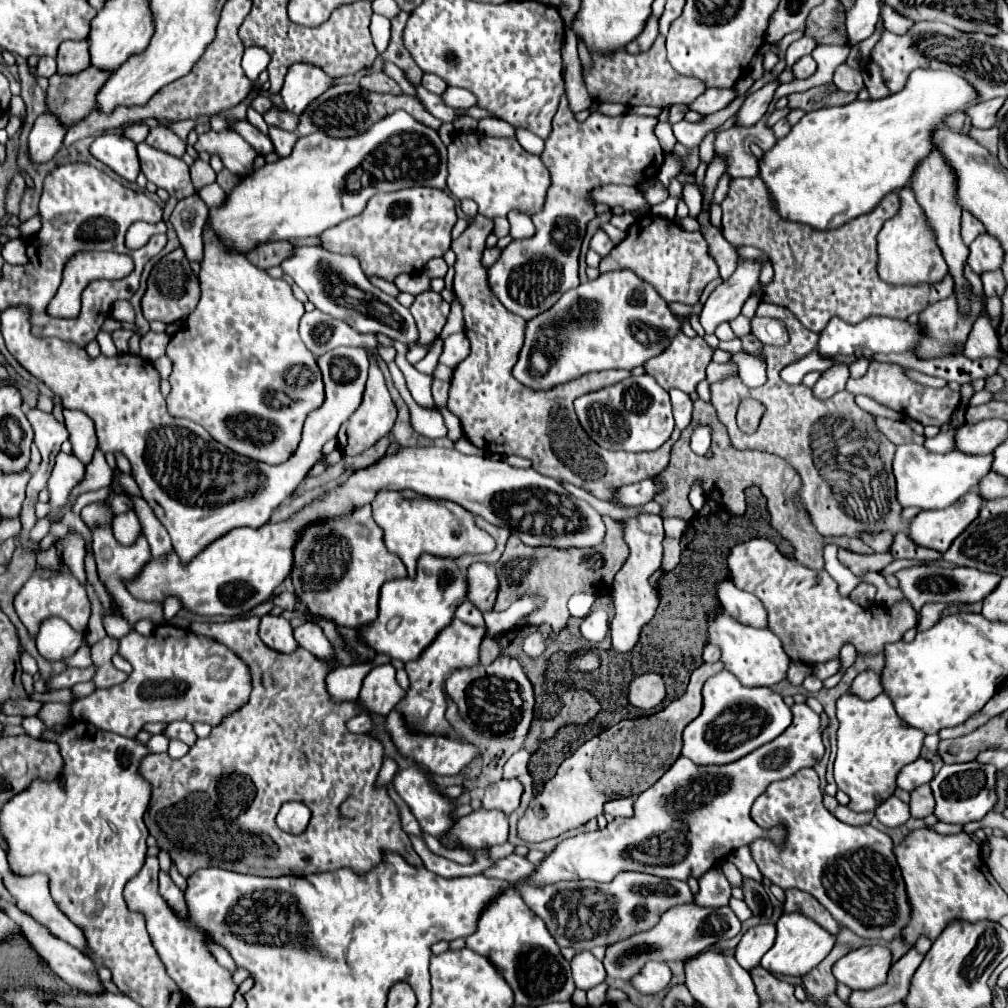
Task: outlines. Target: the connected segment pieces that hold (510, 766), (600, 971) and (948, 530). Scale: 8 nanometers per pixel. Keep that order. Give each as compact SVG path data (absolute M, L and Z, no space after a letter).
M520 750L516 754L512 754L504 766L504 778L518 778L522 774L526 774L526 764L528 764L530 754L526 750Z
M578 952L578 954L574 954L570 966L572 966L572 976L574 976L576 988L590 990L596 984L604 982L604 978L606 978L602 962L598 958L594 958L592 952Z
M970 492L946 510L920 512L908 524L908 536L916 546L932 548L944 554L952 540L962 534L962 530L966 530L966 526L978 516L982 502L984 500L976 492Z

